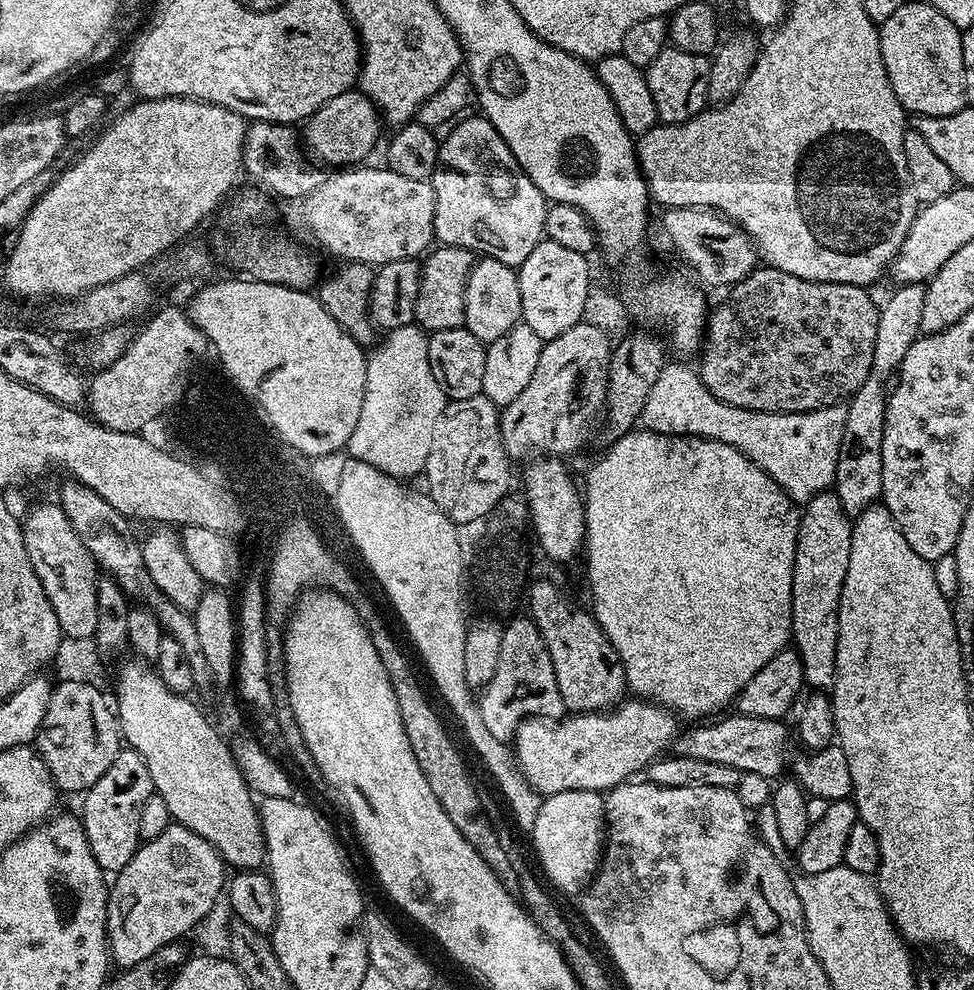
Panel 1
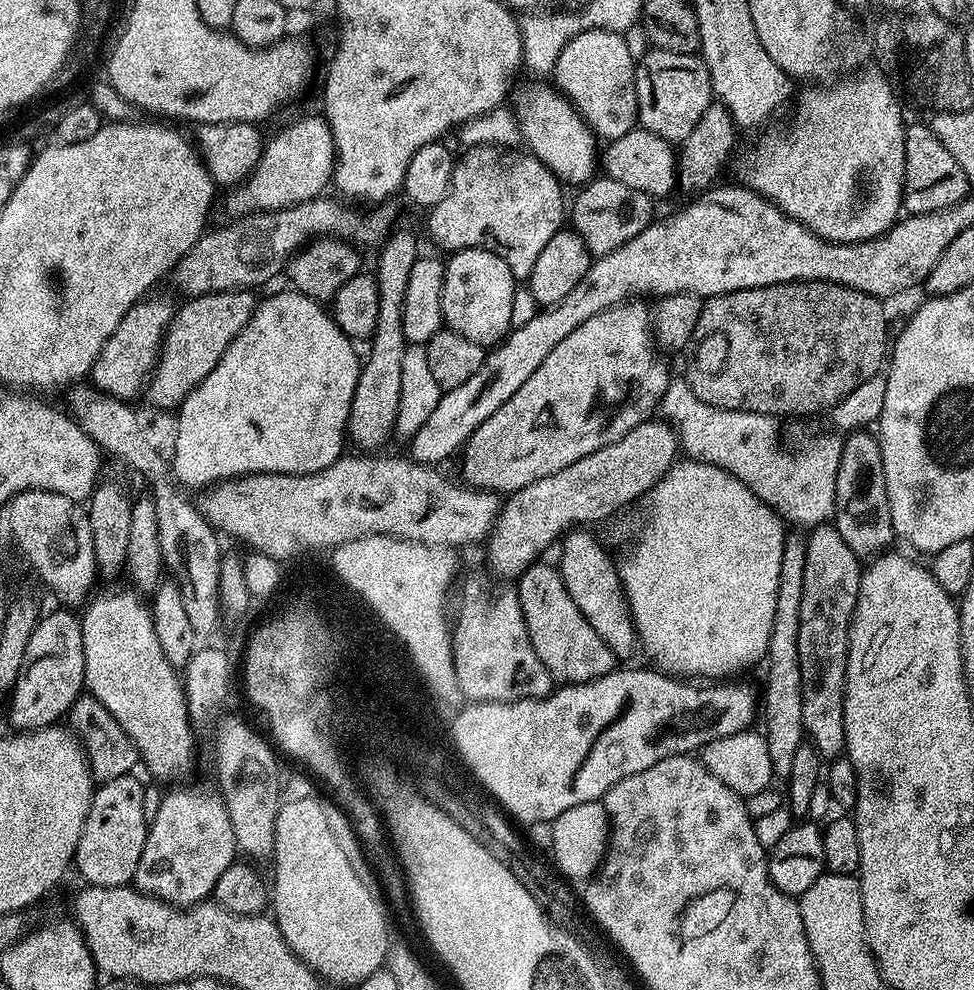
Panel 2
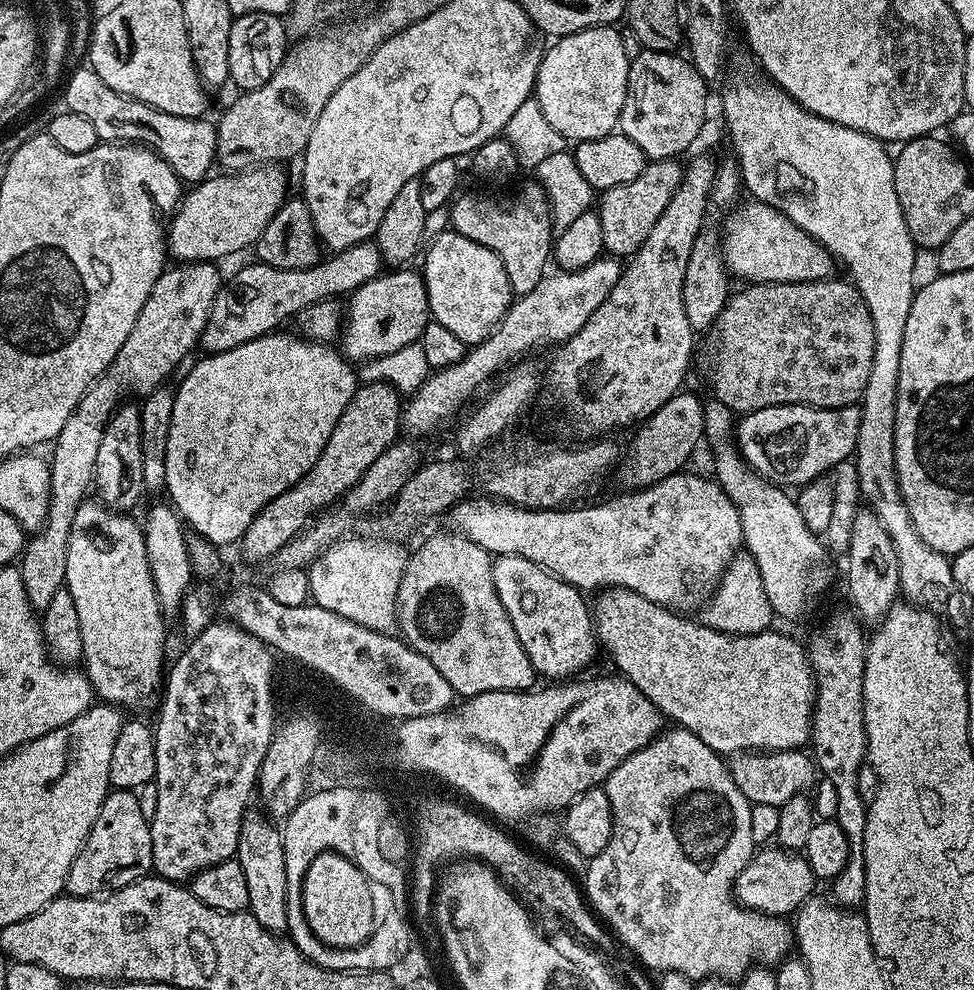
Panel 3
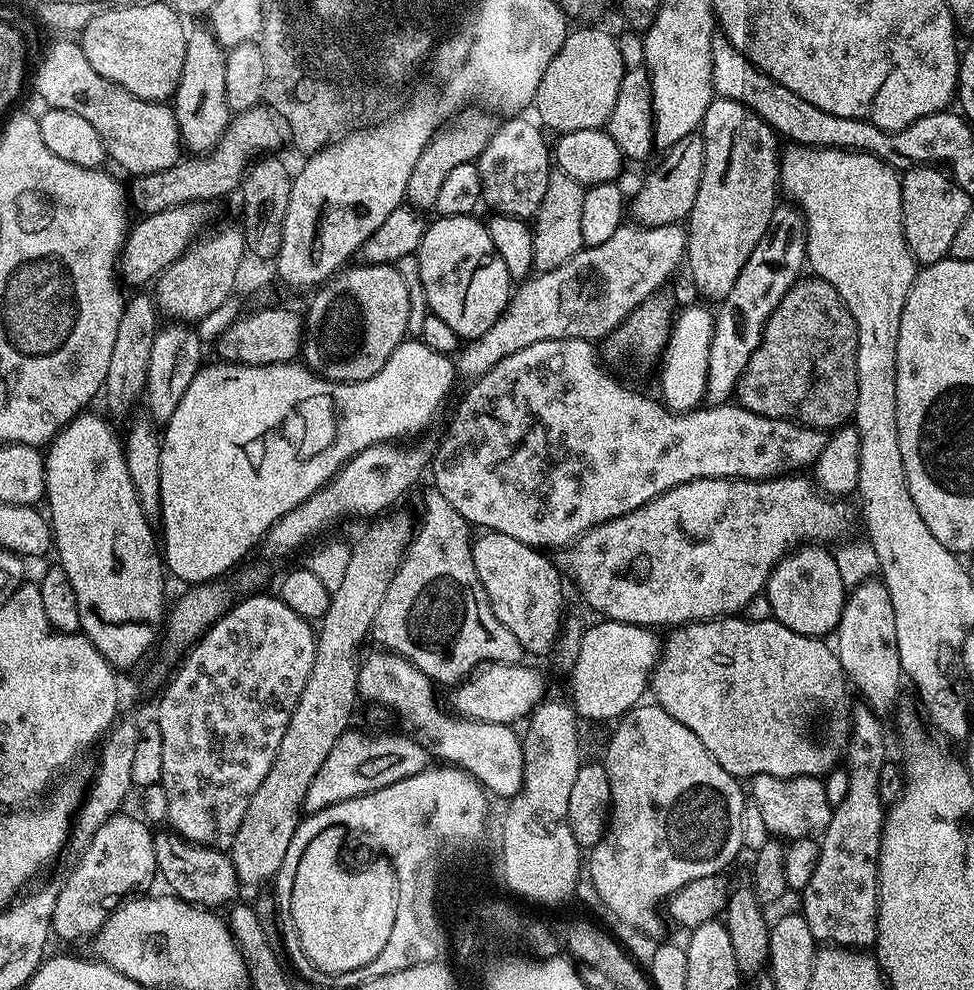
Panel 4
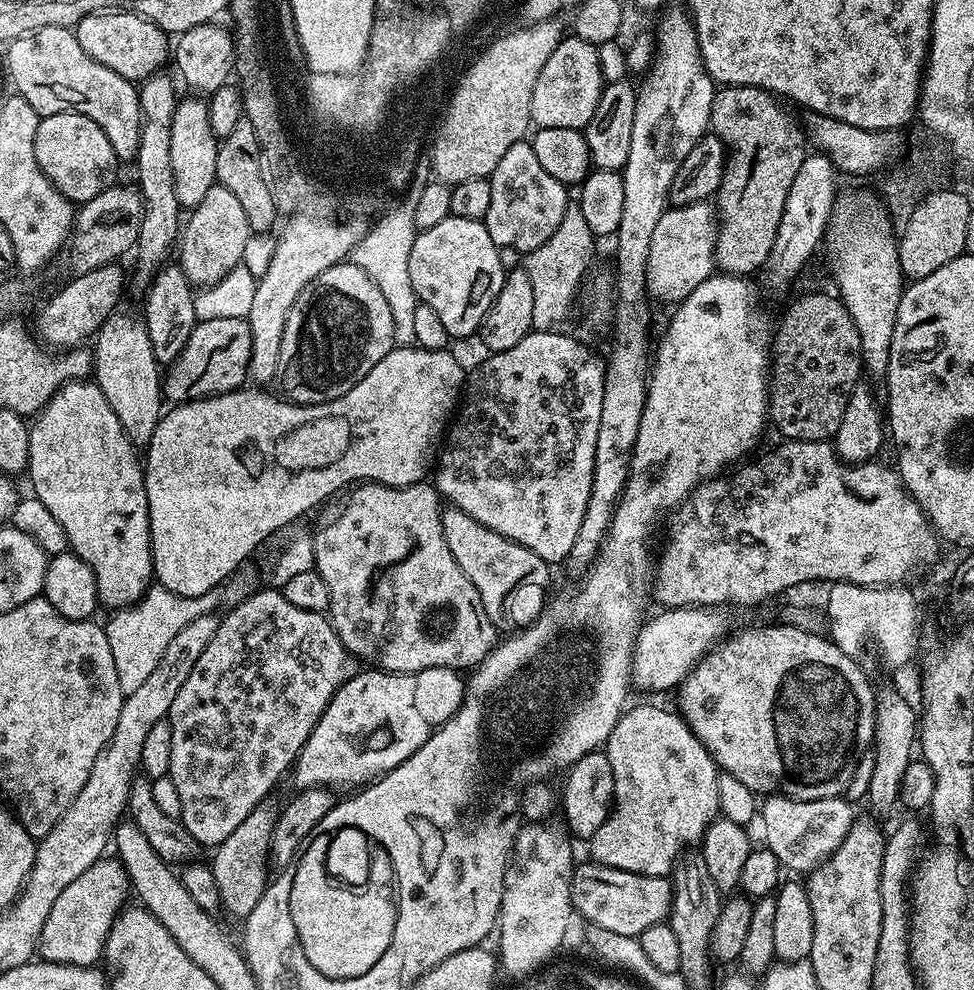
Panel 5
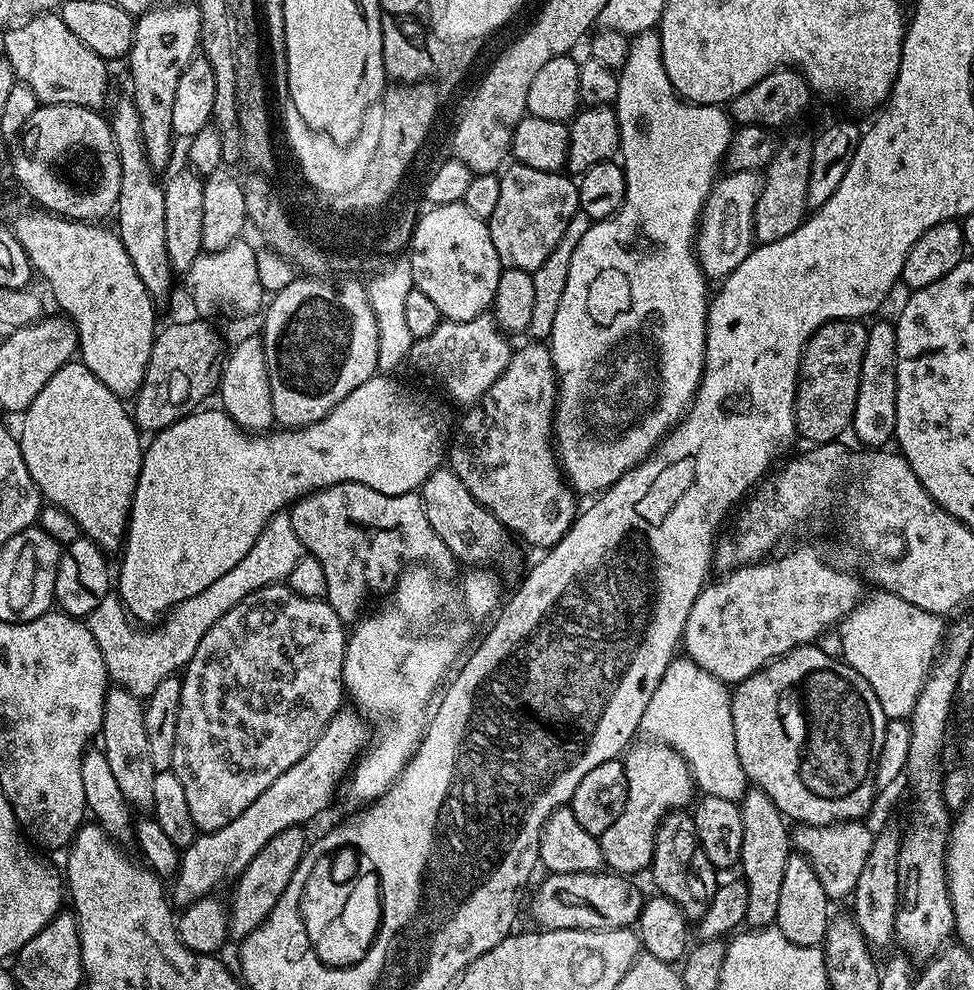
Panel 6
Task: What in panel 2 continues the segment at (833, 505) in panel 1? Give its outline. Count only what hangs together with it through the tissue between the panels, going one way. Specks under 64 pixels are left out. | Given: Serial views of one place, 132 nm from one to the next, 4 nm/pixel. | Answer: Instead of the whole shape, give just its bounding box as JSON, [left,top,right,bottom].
[798,523,862,762]

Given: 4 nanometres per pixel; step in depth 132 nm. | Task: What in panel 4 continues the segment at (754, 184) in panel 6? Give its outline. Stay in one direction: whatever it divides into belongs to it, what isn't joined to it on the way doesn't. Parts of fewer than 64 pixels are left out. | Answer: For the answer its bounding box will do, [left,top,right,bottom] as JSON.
[458,224,688,381]

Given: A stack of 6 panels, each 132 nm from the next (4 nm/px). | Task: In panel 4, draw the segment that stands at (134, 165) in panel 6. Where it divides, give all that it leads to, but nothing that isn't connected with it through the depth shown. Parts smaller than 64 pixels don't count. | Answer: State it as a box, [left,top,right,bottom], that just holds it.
[142,322,206,425]

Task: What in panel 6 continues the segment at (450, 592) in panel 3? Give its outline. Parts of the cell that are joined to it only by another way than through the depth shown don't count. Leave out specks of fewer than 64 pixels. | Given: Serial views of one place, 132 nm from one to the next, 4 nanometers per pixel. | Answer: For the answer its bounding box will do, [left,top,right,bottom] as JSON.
[290,484,454,626]

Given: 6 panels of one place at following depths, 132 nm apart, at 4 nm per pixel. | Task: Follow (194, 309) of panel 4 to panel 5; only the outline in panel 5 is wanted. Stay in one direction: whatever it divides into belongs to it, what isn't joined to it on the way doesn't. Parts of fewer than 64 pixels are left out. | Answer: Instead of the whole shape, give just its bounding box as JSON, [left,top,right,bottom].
[178,183,250,286]

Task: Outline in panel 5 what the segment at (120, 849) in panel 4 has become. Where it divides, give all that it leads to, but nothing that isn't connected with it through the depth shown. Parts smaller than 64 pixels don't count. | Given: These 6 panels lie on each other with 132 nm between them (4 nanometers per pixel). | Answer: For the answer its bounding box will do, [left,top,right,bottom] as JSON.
[39,858,130,968]

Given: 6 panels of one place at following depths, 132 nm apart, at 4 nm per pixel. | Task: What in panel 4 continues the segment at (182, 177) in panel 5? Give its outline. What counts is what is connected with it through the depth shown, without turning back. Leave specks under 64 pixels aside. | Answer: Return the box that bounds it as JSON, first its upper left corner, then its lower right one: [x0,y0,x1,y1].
[170,27,230,154]

